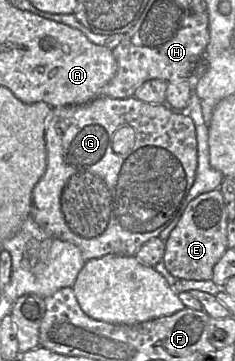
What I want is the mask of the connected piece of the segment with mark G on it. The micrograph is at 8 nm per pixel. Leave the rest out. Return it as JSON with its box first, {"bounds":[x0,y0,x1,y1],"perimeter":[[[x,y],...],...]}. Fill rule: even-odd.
{"bounds":[30,96,197,261],"perimeter":[[[99,96],[82,105],[54,107],[45,129],[47,153],[46,170],[32,191],[30,216],[52,237],[68,241],[77,246],[85,261],[103,257],[107,254],[134,256],[137,250],[150,239],[157,237],[175,218],[179,207],[193,185],[197,169],[197,139],[194,122],[185,112],[173,110],[168,105],[143,102],[134,96],[112,98]],[[122,126],[130,126],[135,131],[135,142],[126,154],[116,154],[112,141],[115,132]]]}

